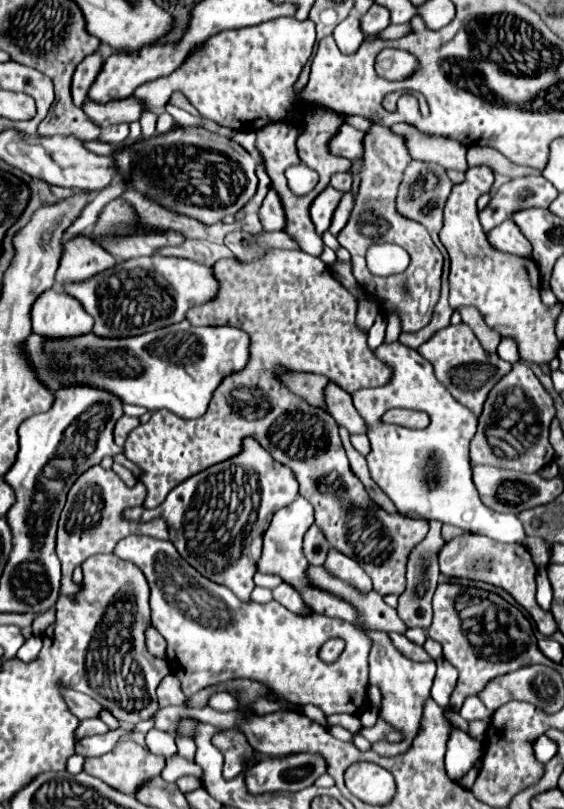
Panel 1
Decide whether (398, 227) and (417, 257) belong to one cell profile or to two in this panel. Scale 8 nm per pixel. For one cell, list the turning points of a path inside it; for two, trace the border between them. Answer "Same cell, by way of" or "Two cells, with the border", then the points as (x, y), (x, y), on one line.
Same cell, by way of (403, 238)

